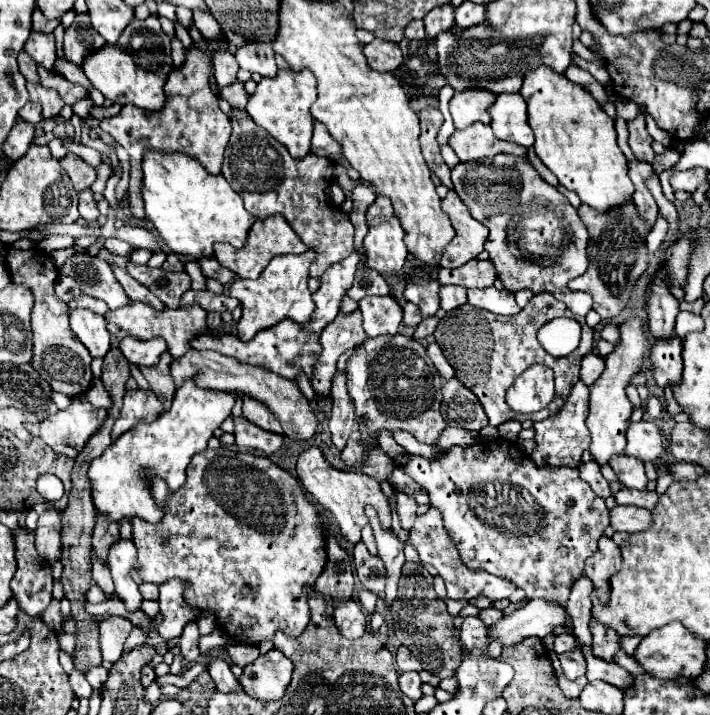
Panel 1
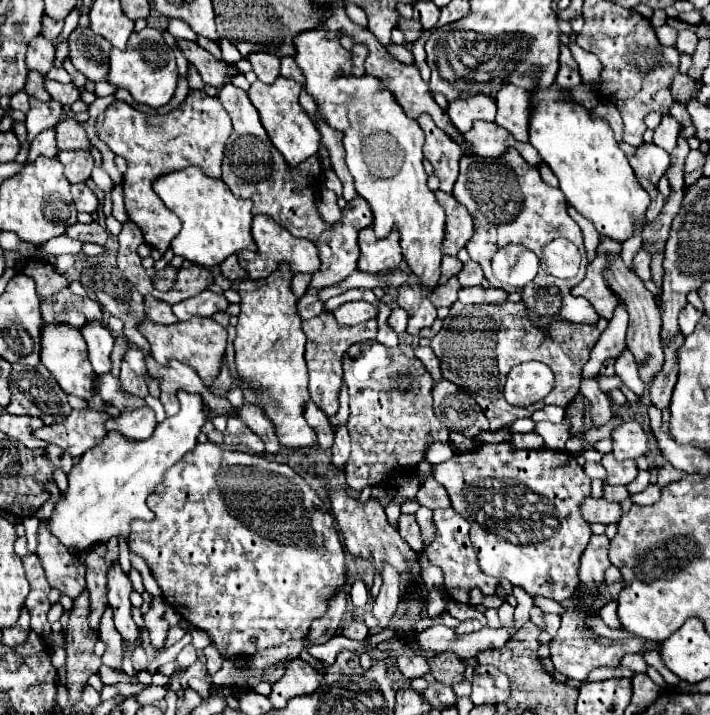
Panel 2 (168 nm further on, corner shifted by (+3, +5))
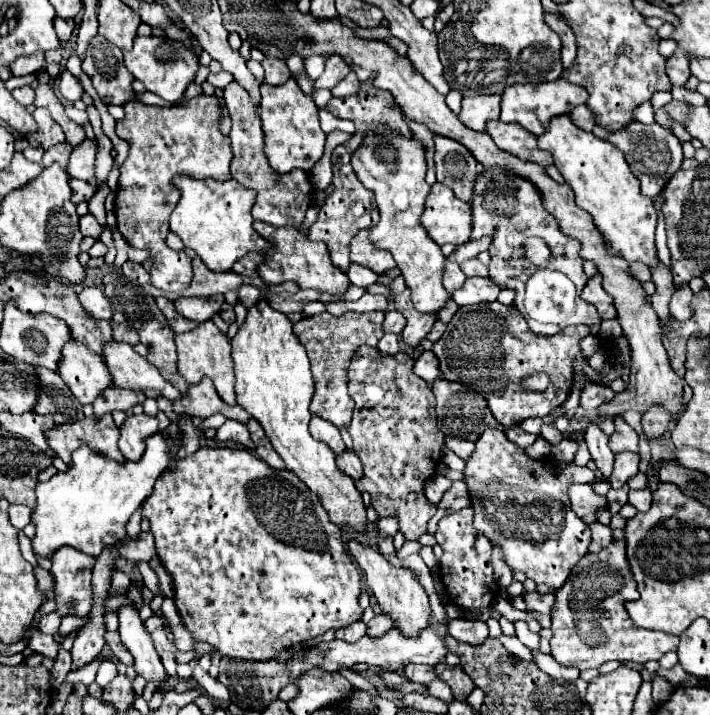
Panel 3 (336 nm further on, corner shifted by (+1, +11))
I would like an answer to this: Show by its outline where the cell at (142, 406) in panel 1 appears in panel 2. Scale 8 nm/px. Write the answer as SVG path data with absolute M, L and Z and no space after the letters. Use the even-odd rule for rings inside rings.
M151 408L123 412L117 420L105 422L107 430L115 430L123 438L129 438L129 440L145 440L145 438L149 438L153 434L155 426L157 426L155 412Z

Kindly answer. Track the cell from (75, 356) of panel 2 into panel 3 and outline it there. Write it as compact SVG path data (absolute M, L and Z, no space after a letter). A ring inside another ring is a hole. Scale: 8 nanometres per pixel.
M69 340L63 346L57 372L81 404L91 404L103 388L111 386L101 354L95 354L79 340Z

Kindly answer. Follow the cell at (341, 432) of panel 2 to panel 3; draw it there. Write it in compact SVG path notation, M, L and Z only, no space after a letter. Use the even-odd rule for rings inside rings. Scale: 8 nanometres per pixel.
M345 450L343 454L337 456L337 466L343 474L351 476L353 480L359 480L359 476L363 476L363 468L361 468L361 462L357 458L357 454L353 450Z

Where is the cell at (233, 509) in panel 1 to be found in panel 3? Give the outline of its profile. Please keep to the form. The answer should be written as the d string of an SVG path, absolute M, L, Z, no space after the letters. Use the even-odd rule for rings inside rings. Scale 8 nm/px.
M201 446L197 452L189 454L183 460L175 460L173 470L167 470L161 474L161 478L155 482L151 496L143 502L143 518L151 524L151 534L155 538L157 556L165 570L173 576L173 588L175 588L175 604L183 618L183 624L195 634L199 642L207 642L219 650L219 654L237 658L237 660L271 660L281 648L295 646L299 642L305 642L309 638L317 638L325 634L331 628L343 628L355 620L361 618L363 610L359 606L359 594L361 594L361 576L357 566L353 564L347 546L343 542L343 532L339 526L335 526L325 508L319 502L319 496L315 496L291 470L275 470L267 462L251 456L243 448L219 448L219 446Z

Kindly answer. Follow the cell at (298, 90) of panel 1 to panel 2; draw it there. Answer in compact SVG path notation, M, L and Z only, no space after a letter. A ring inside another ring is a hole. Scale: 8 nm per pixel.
M279 76L273 84L263 84L257 80L249 88L249 98L261 116L261 124L267 130L269 140L283 154L287 166L293 166L293 168L305 162L307 158L311 158L313 154L317 154L321 144L319 130L315 128L309 114L299 104L299 92L301 92L301 84L283 76Z

